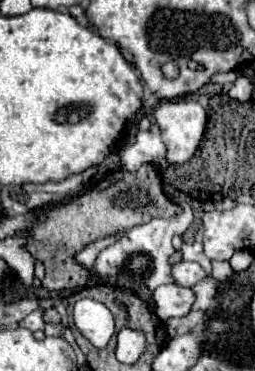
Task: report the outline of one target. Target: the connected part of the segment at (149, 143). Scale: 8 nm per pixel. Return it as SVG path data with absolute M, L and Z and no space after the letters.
M152 123L148 131L138 131L134 143L120 151L120 167L126 171L136 171L144 163L152 163L158 169L170 167L166 159L166 145L156 123Z

